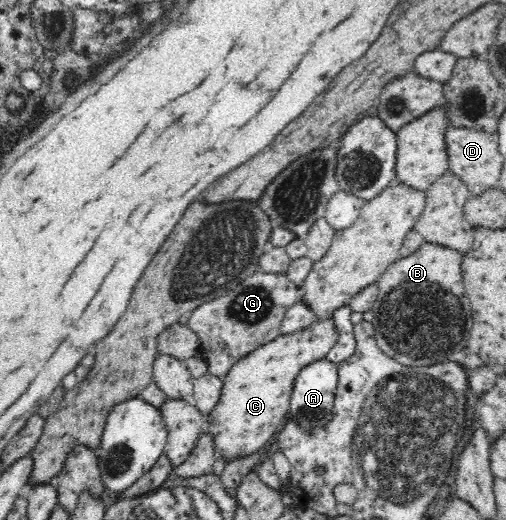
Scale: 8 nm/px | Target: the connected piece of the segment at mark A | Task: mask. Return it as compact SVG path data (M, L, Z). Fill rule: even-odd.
M324 358L304 366L294 381L288 417L297 424L298 428L307 432L312 432L314 428L324 428L334 414L336 386L338 386L337 363Z

